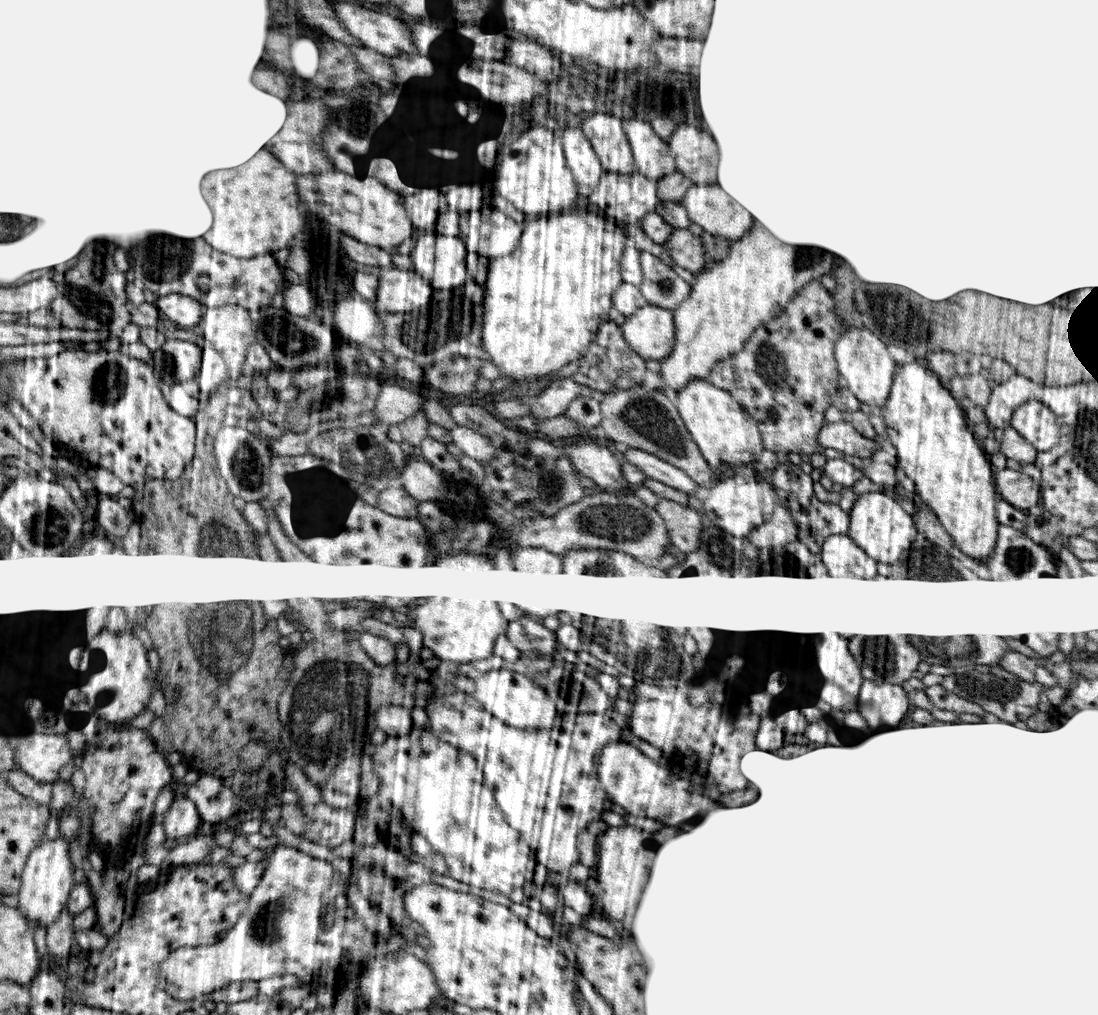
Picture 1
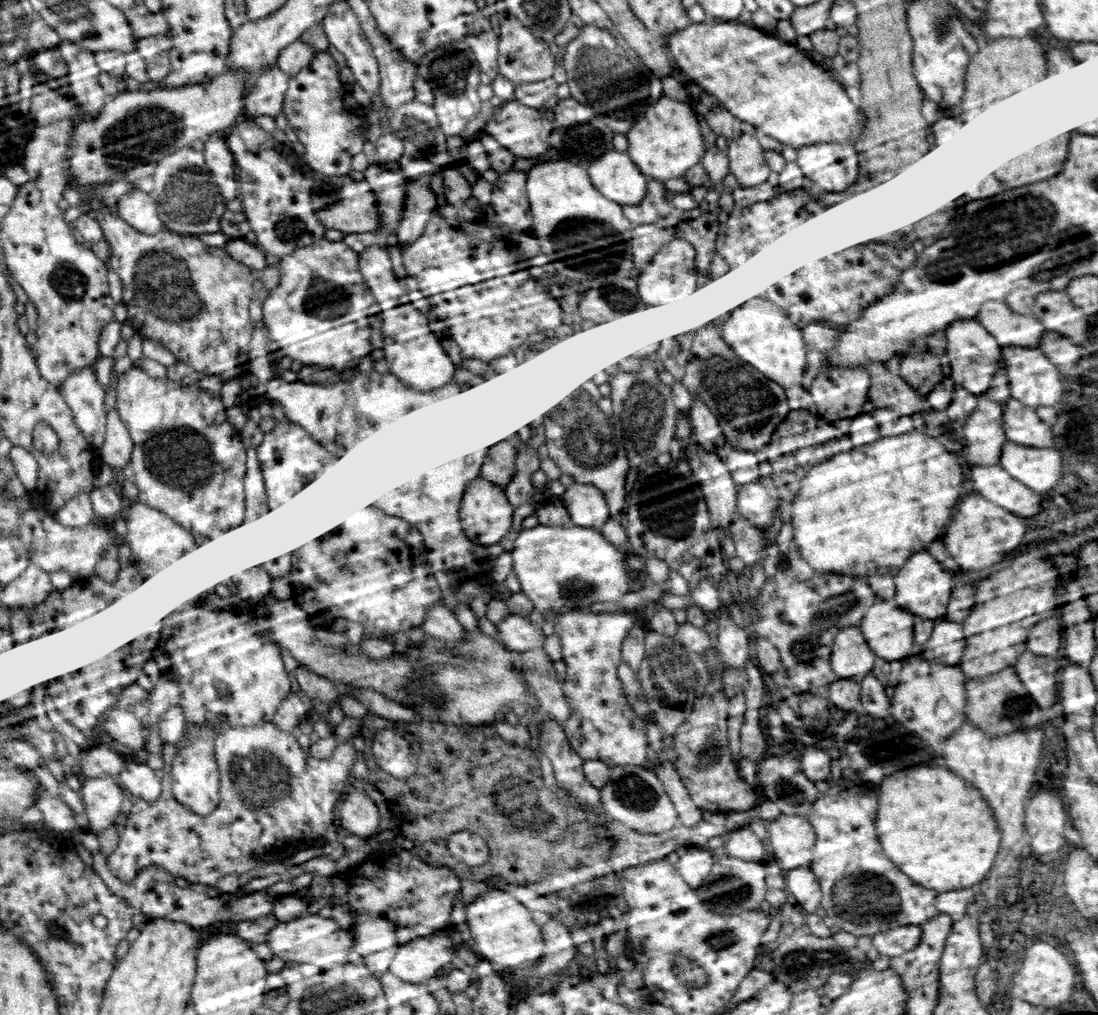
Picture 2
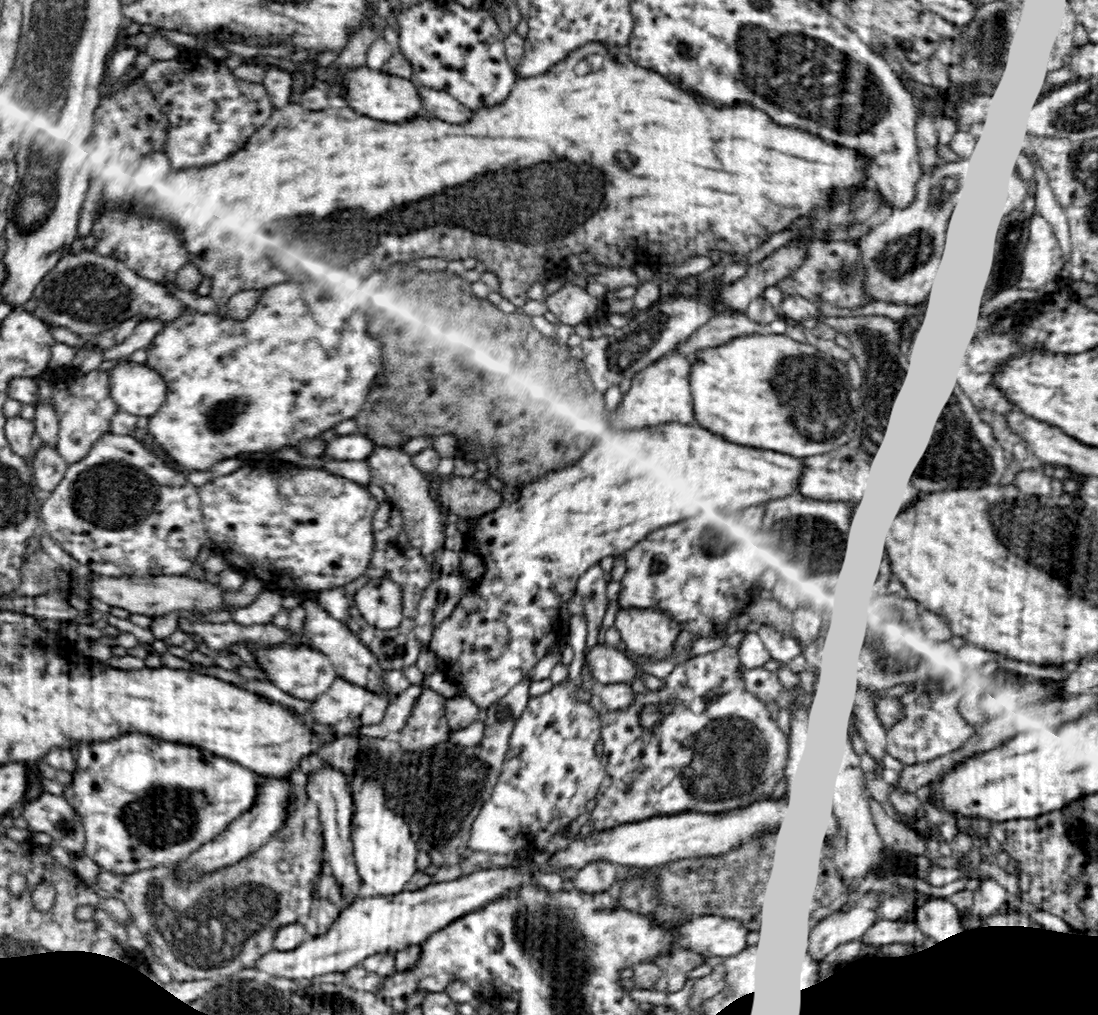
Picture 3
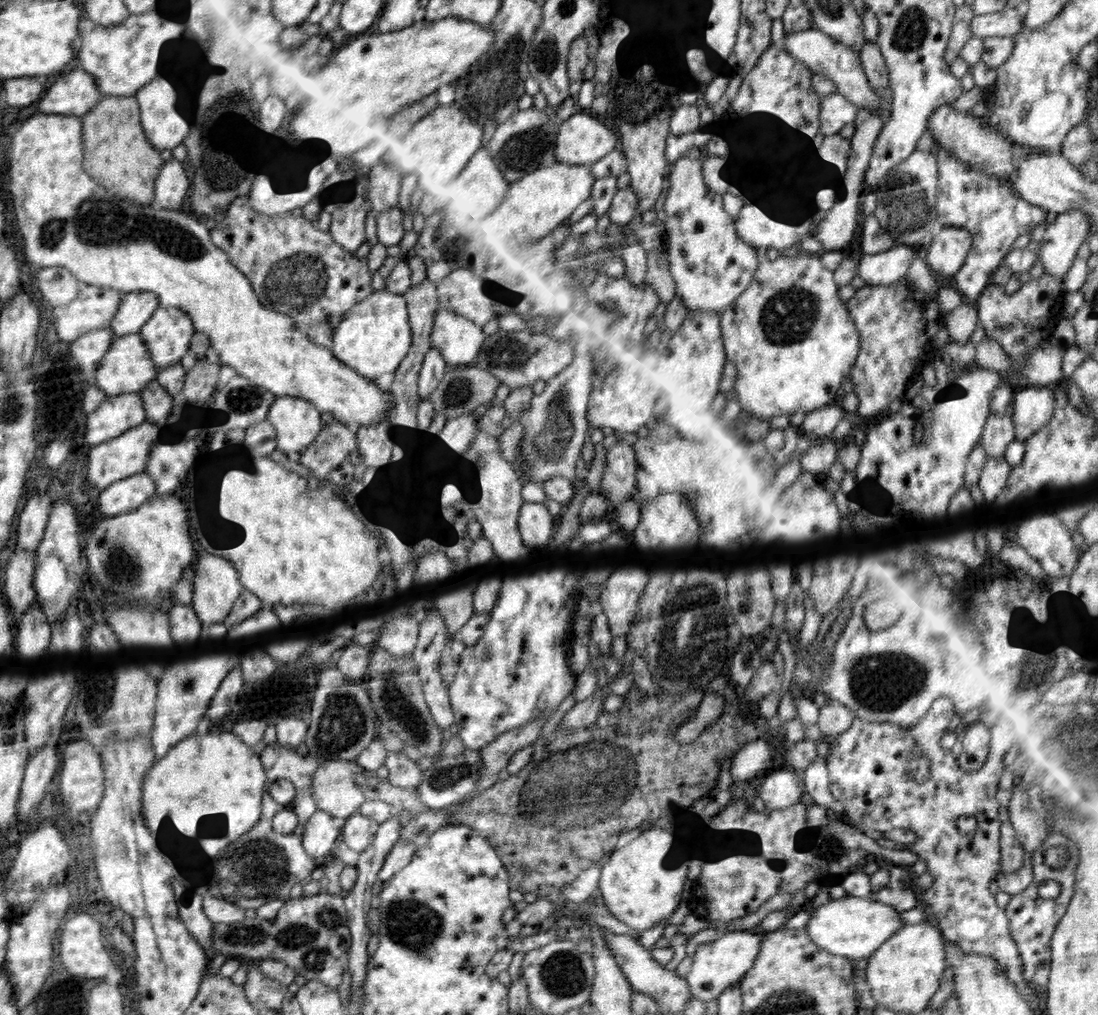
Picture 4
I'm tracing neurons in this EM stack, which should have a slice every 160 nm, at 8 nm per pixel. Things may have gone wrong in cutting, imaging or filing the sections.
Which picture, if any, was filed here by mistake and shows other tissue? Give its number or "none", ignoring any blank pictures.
3

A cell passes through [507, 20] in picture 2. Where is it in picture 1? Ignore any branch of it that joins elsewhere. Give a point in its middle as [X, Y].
[946, 701]

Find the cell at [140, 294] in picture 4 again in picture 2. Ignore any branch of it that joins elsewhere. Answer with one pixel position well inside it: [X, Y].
[1008, 329]

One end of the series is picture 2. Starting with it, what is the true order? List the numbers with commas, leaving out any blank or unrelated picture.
2, 1, 4

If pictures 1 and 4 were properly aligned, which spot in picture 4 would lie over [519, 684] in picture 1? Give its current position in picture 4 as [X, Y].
[631, 532]

